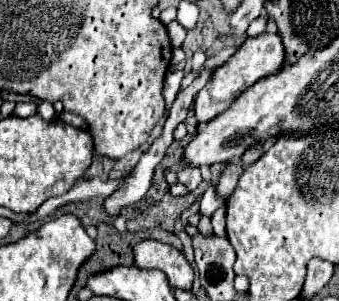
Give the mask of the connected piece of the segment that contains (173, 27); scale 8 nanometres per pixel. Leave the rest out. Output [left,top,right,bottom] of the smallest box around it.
[166,20,187,48]

